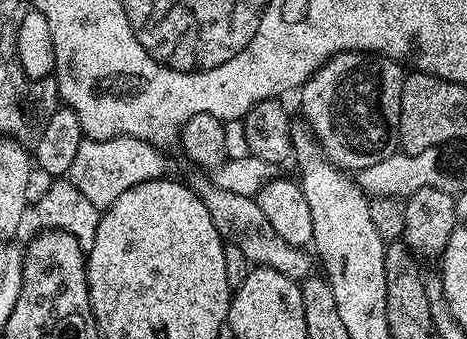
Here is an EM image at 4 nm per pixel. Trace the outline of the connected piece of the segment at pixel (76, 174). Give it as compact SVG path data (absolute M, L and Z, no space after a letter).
M116 135L114 139L82 138L81 144L85 147L85 153L89 151L89 157L75 155L75 162L71 164L67 179L73 183L79 193L83 193L88 201L100 209L110 207L116 199L123 197L123 193L127 193L125 185L121 187L123 183L121 179L125 179L125 175L133 179L134 185L143 185L151 181L153 159L157 159L157 155L162 150L154 143L148 143L146 139L136 139L126 135Z

